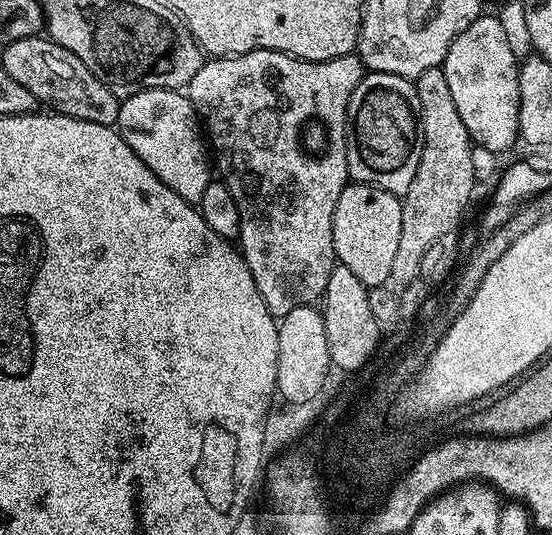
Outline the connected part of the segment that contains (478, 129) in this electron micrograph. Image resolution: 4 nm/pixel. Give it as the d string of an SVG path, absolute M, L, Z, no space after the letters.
M480 16L461 36L452 42L442 68L453 104L465 120L472 143L496 152L510 148L519 138L519 68L520 59L513 56L505 40L498 17Z

